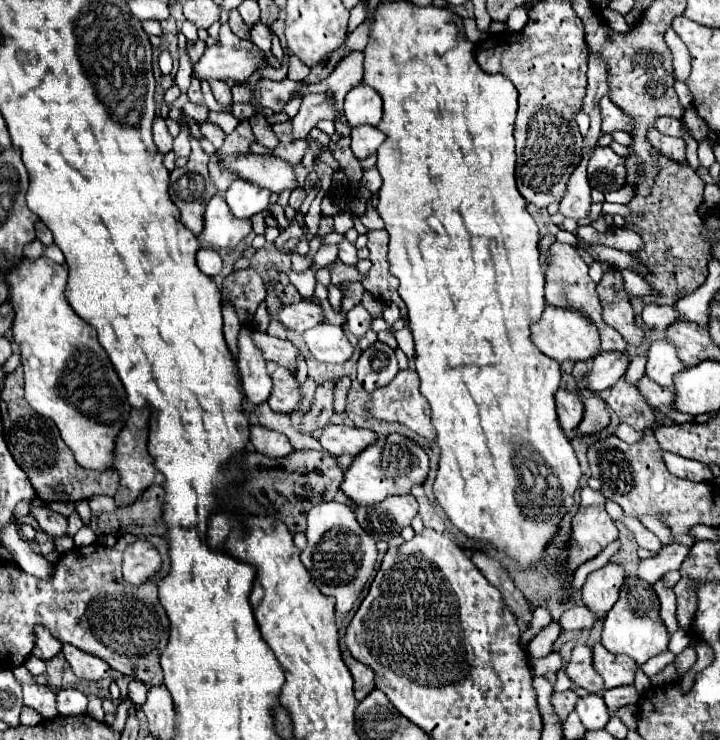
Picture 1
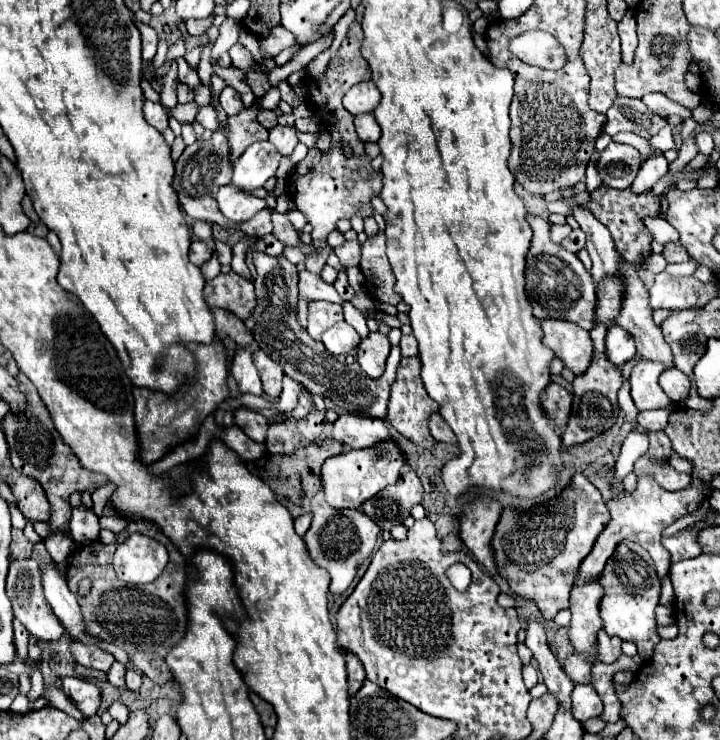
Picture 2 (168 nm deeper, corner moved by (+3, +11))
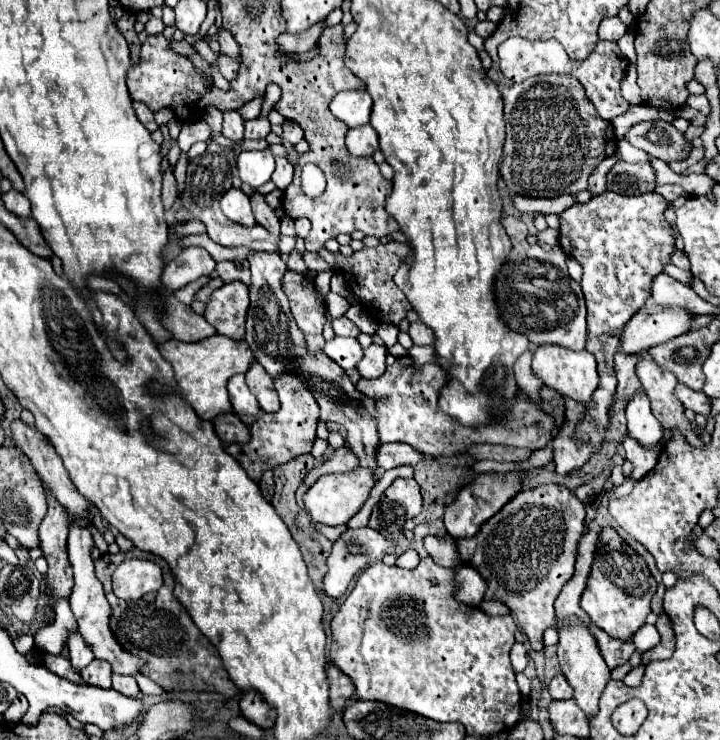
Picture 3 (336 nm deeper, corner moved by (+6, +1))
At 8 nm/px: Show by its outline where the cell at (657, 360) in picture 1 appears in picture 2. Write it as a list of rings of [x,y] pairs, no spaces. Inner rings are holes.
[[[650,360],[636,362],[630,374],[630,394],[638,410],[656,410],[656,408],[666,408],[670,404],[670,398],[658,384],[658,376],[664,370],[666,368],[658,362]]]

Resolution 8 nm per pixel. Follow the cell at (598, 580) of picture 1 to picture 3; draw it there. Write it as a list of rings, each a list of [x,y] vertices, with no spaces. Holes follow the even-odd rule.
[[[569,616],[563,620],[561,628],[559,628],[559,644],[557,644],[557,656],[561,662],[561,672],[565,674],[567,682],[573,686],[575,694],[573,698],[577,700],[579,708],[587,714],[587,716],[595,716],[599,712],[597,708],[597,698],[601,696],[601,690],[605,688],[605,684],[609,682],[609,668],[599,652],[599,646],[589,630],[589,624],[581,622],[581,618]]]

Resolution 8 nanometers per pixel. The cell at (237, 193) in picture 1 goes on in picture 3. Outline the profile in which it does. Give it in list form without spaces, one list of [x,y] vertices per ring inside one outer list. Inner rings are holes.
[[[269,148],[255,152],[241,152],[237,156],[237,172],[241,176],[241,182],[249,184],[255,190],[271,180],[273,170],[275,170],[275,160]]]

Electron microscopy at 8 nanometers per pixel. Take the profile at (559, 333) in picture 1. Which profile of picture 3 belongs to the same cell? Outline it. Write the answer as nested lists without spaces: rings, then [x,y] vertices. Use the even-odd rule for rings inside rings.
[[[543,344],[533,354],[533,370],[545,382],[545,386],[555,388],[561,392],[561,396],[569,396],[569,398],[575,398],[579,402],[589,402],[589,396],[597,388],[595,358],[587,350],[575,352],[575,350],[567,350],[563,346]]]

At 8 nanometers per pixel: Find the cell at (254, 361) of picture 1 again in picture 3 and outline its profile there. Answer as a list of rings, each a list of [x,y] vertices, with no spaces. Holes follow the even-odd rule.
[[[235,374],[233,378],[229,378],[227,384],[227,392],[233,404],[235,414],[247,414],[247,416],[257,416],[261,412],[261,406],[257,402],[257,398],[251,394],[249,386],[245,384],[245,376],[243,374]]]

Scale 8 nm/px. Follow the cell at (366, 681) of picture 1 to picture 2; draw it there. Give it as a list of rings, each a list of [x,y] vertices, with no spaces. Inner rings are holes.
[[[344,652],[344,660],[346,660],[346,670],[348,670],[348,692],[350,696],[354,696],[360,690],[360,686],[364,684],[366,674],[364,674],[360,660],[352,652]]]

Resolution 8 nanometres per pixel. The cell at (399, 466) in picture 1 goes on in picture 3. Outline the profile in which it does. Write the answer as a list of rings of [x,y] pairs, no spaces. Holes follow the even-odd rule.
[[[357,466],[351,472],[333,472],[333,474],[323,474],[303,496],[305,506],[309,510],[309,516],[313,522],[321,522],[327,526],[339,526],[347,524],[367,502],[373,486],[377,484],[375,472],[371,468]]]

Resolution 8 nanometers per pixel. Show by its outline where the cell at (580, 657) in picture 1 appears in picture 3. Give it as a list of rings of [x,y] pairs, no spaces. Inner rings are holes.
[[[557,674],[551,682],[549,682],[549,694],[555,700],[567,700],[573,696],[573,688],[569,686],[569,682],[563,678],[563,674]]]

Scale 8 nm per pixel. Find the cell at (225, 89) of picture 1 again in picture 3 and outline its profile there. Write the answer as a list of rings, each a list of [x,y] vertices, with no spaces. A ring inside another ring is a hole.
[[[225,110],[223,112],[223,134],[235,142],[243,138],[243,118],[237,110]]]

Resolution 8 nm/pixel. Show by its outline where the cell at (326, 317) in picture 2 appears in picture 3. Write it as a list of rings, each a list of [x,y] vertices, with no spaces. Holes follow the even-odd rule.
[[[345,316],[341,318],[331,318],[331,326],[333,326],[333,332],[339,334],[339,336],[357,336],[359,330],[355,324],[351,324]]]

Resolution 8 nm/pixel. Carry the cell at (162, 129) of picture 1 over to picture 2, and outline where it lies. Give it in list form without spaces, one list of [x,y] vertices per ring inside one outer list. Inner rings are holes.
[[[144,100],[144,116],[146,116],[146,120],[148,120],[158,132],[162,132],[164,128],[168,128],[168,116],[166,116],[166,110],[164,110],[162,104]]]

